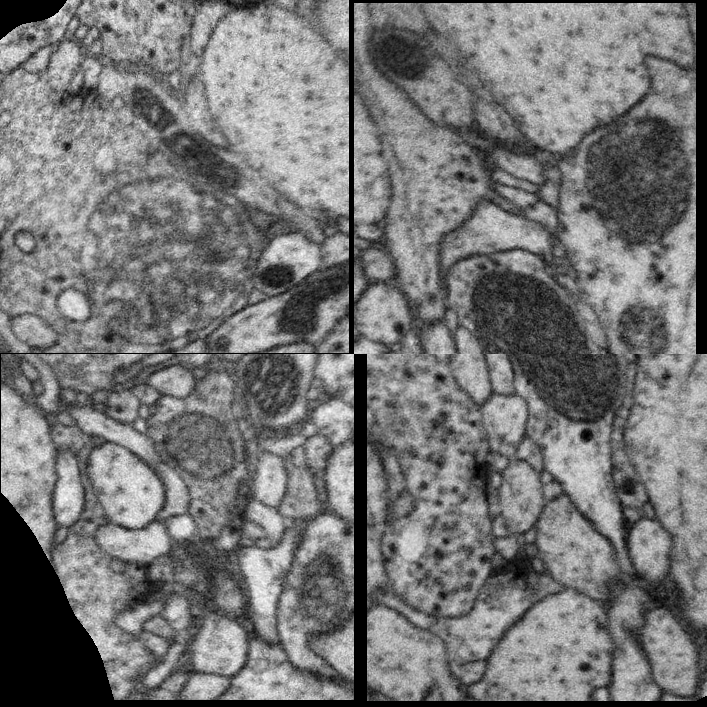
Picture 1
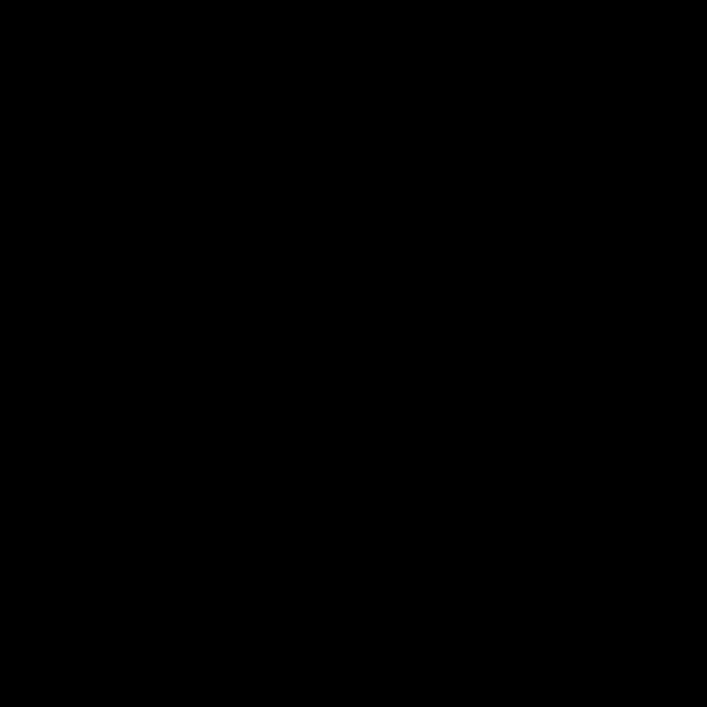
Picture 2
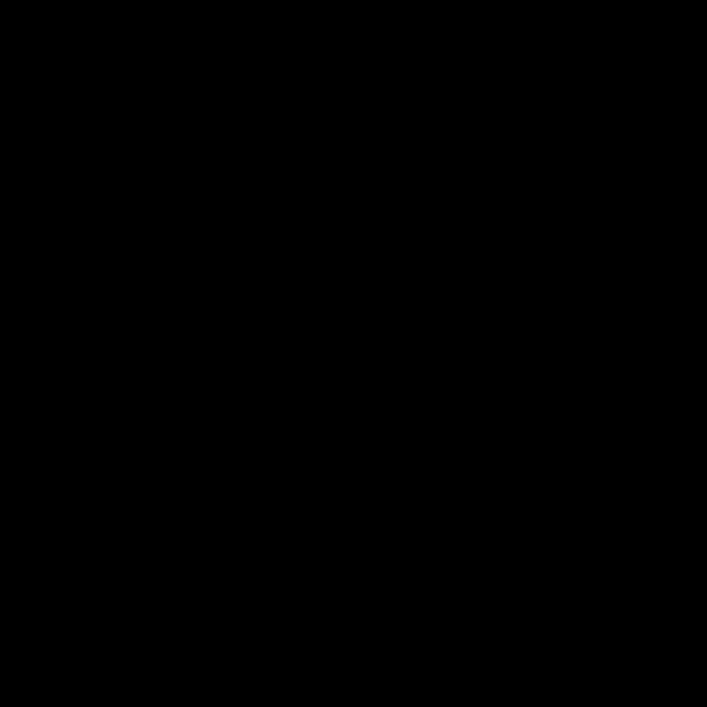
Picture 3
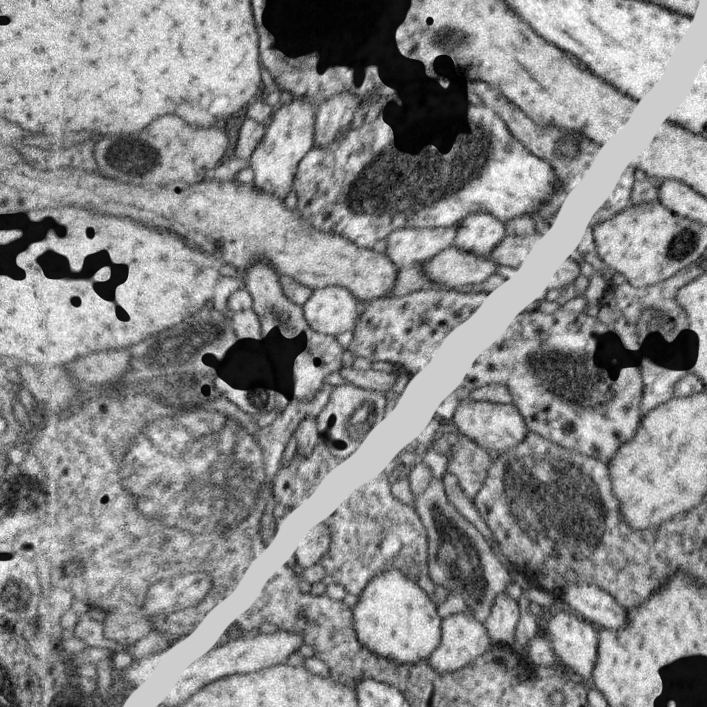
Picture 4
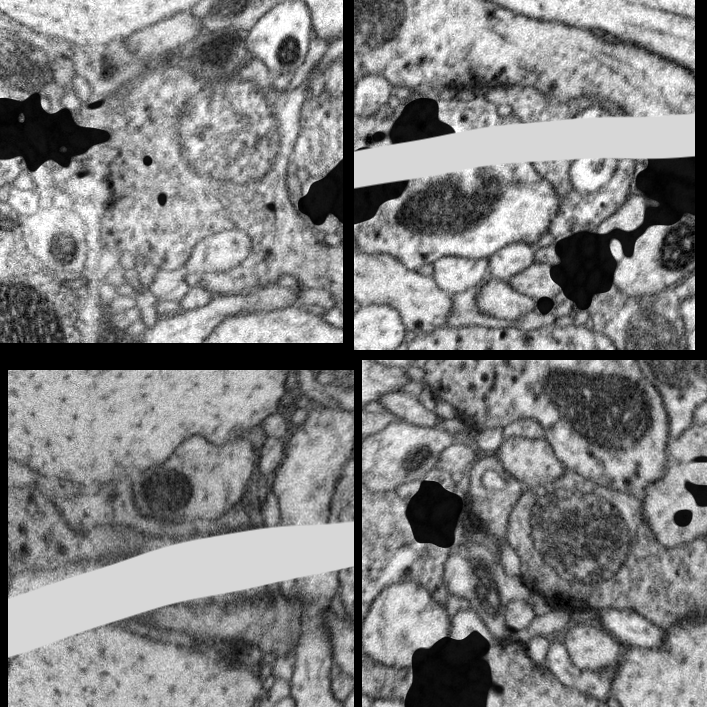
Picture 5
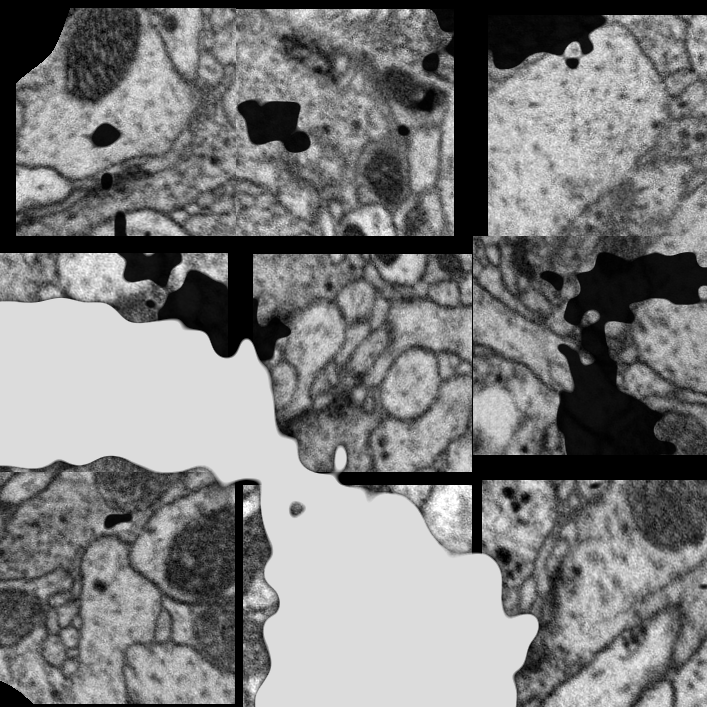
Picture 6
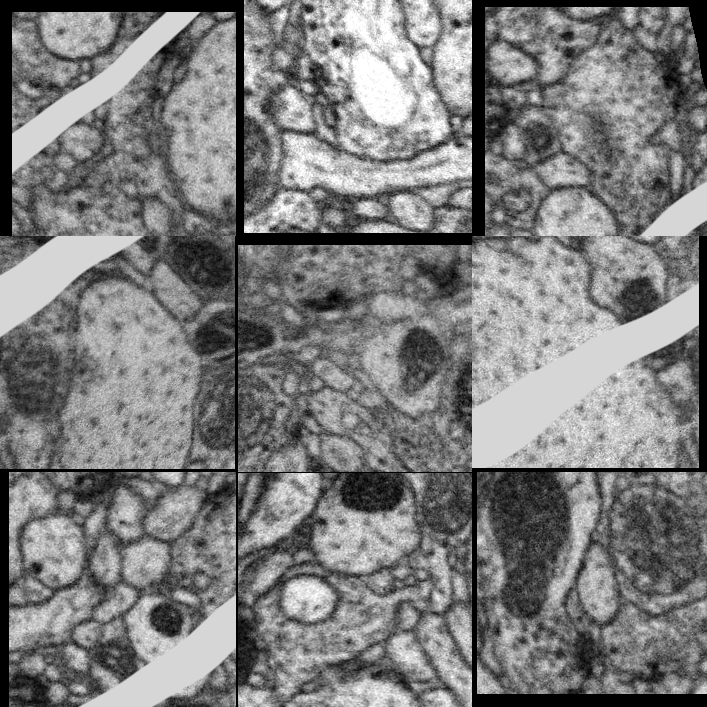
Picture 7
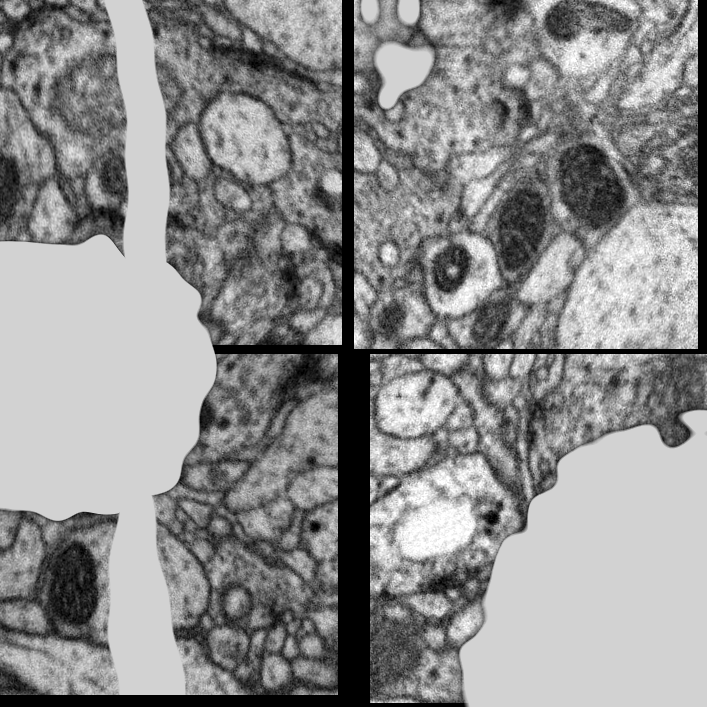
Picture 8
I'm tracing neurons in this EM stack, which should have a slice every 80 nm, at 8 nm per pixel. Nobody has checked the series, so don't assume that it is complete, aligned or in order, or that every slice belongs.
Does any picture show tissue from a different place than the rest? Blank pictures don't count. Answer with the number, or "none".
none

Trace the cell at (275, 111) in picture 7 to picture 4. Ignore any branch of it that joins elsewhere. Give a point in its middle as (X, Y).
(336, 115)

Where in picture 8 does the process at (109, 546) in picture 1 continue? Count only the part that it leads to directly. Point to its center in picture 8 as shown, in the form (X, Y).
(191, 158)

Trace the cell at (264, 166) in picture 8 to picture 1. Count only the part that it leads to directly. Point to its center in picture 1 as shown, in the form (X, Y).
(131, 495)

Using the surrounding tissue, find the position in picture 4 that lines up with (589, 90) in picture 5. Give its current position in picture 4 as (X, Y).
(567, 109)

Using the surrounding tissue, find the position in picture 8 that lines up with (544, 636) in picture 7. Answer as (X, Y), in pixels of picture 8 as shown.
(239, 388)

